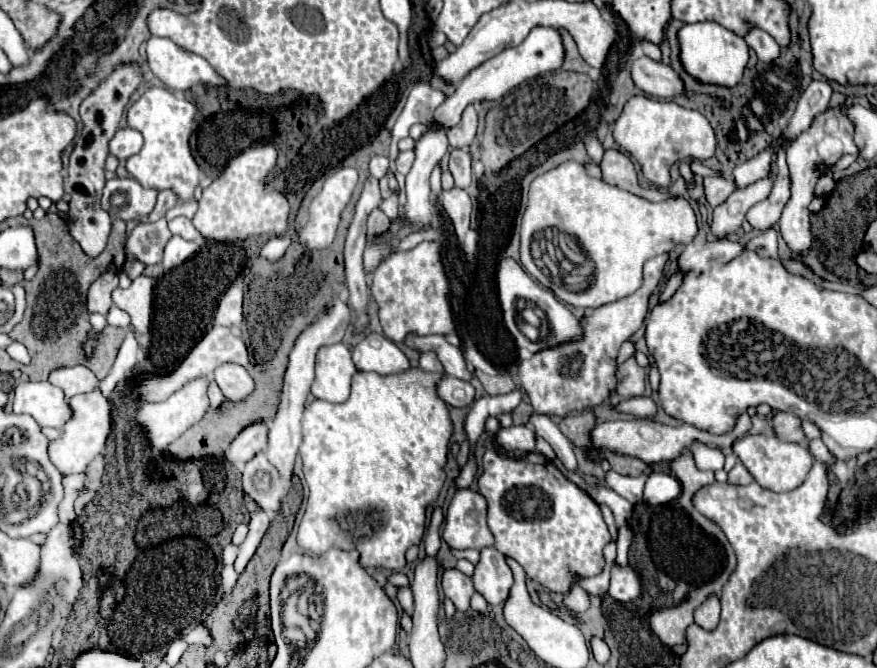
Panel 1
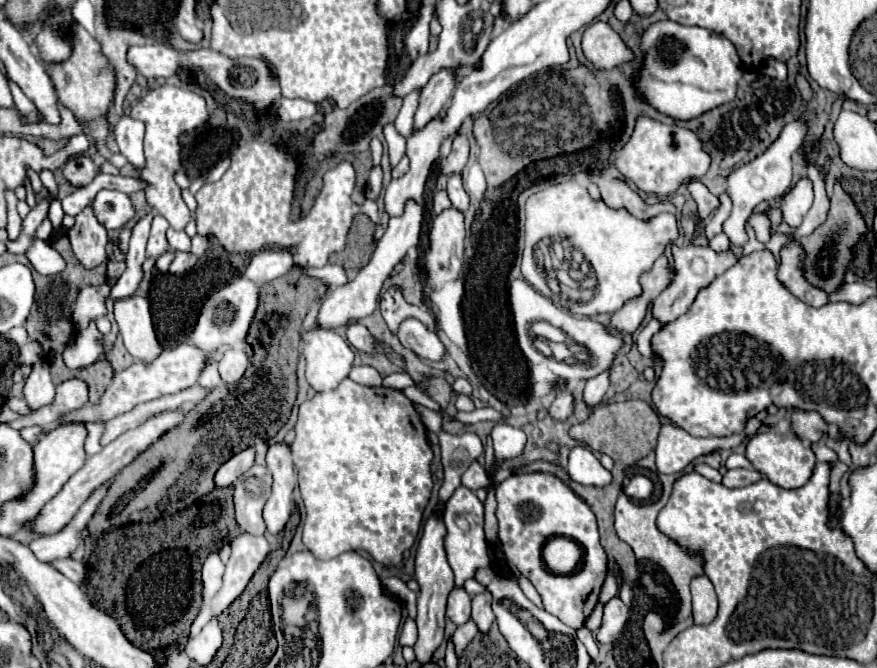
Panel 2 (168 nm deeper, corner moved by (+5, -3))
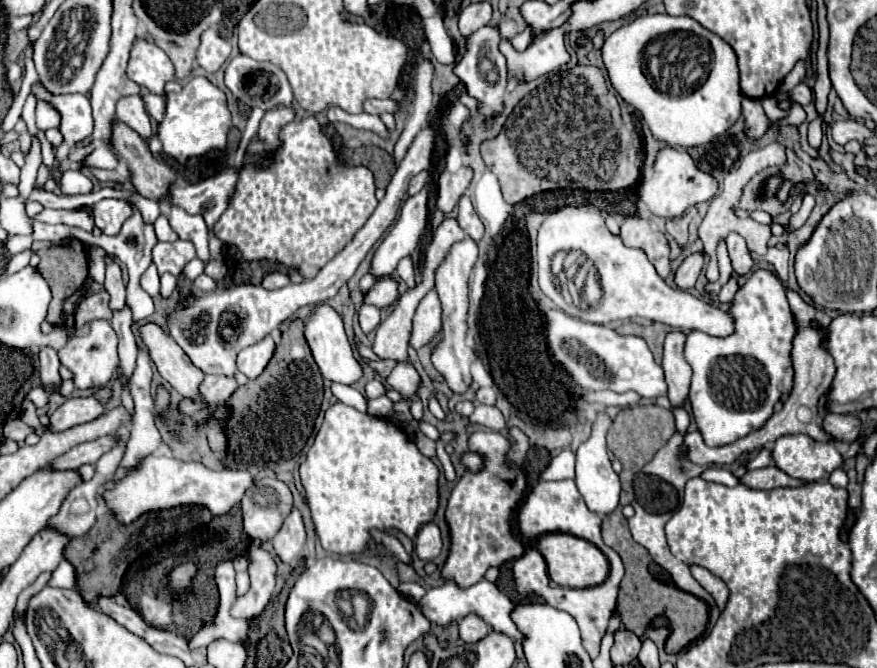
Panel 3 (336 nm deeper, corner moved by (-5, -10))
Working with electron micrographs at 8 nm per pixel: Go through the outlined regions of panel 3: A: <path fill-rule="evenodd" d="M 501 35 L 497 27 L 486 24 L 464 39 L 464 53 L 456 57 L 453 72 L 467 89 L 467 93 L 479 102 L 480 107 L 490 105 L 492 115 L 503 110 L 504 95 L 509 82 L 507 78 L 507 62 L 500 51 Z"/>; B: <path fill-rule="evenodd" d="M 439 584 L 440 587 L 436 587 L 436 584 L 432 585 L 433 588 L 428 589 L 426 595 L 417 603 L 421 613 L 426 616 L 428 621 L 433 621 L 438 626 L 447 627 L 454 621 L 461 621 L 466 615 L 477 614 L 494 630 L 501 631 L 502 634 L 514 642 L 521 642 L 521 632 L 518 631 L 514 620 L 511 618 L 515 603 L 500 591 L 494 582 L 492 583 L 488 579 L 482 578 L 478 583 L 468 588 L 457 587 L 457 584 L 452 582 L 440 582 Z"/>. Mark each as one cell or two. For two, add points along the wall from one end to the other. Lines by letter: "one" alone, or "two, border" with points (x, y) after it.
A: one
B: one

